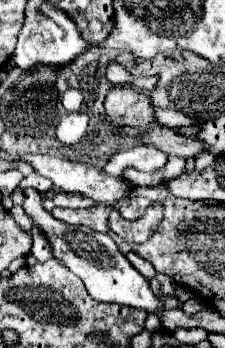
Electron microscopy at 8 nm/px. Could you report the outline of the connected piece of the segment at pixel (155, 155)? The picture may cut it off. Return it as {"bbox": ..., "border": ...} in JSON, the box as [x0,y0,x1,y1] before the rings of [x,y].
{"bbox":[102,144,168,176],"border":[[[138,144],[130,150],[118,152],[114,154],[108,164],[102,168],[104,172],[108,172],[108,176],[118,176],[124,168],[136,168],[142,172],[152,172],[158,170],[166,164],[168,154],[160,152],[158,148],[152,148],[152,144]]]}

